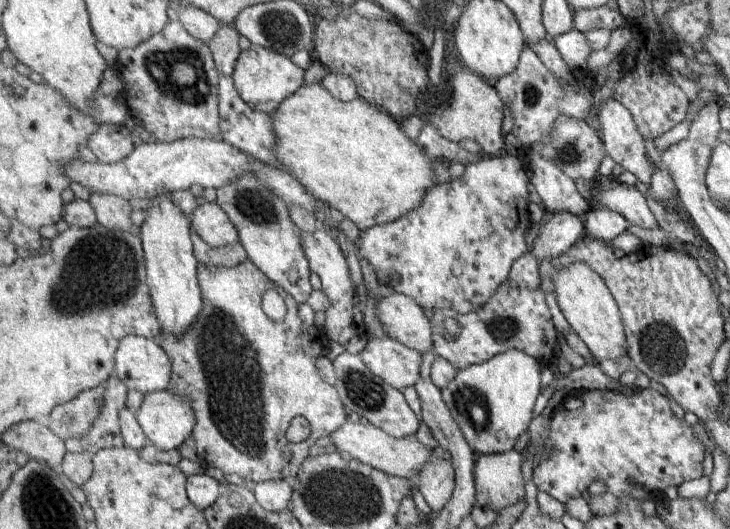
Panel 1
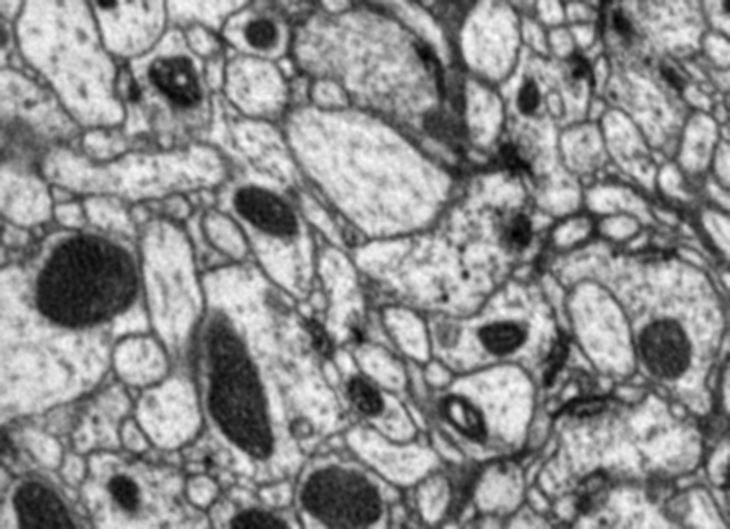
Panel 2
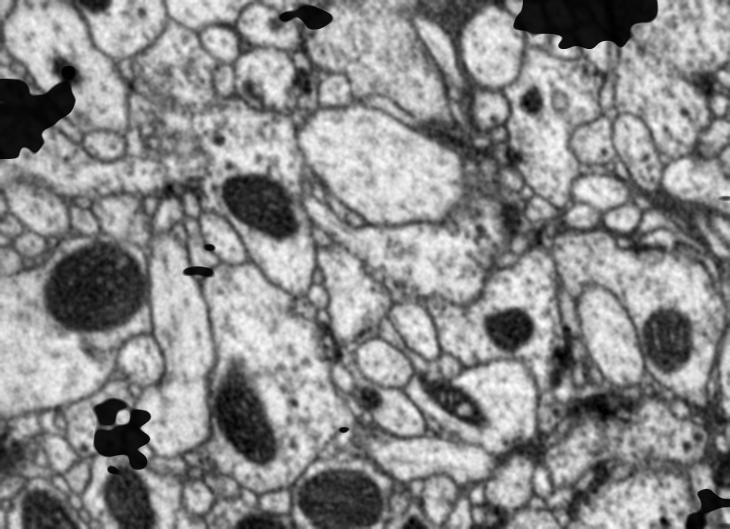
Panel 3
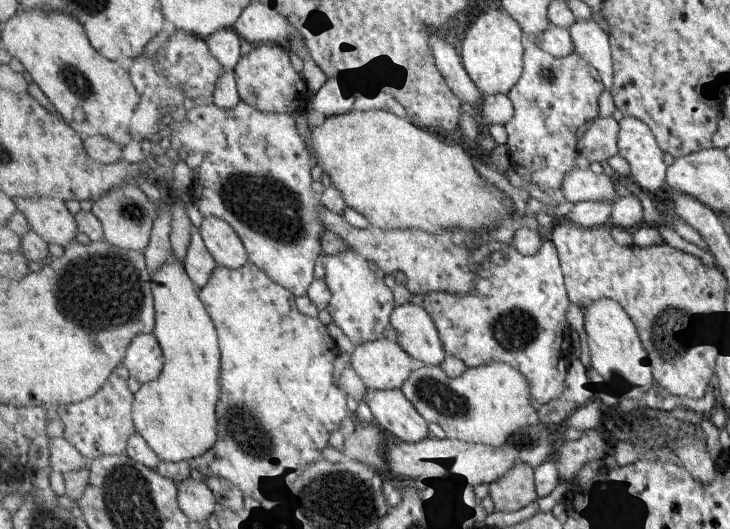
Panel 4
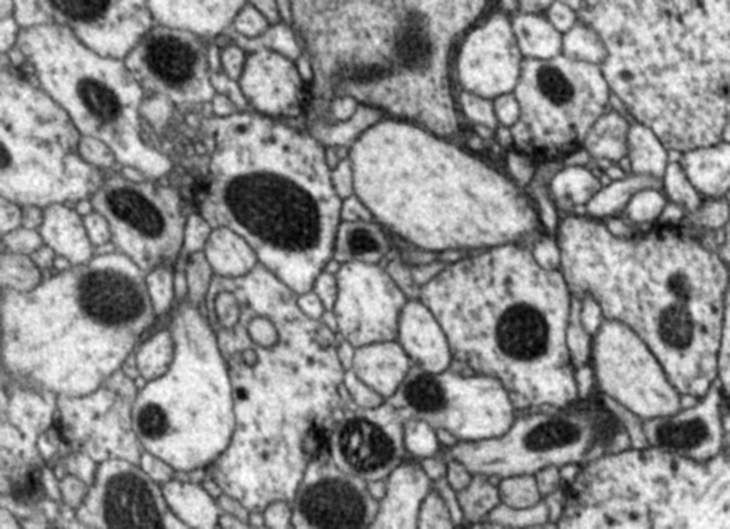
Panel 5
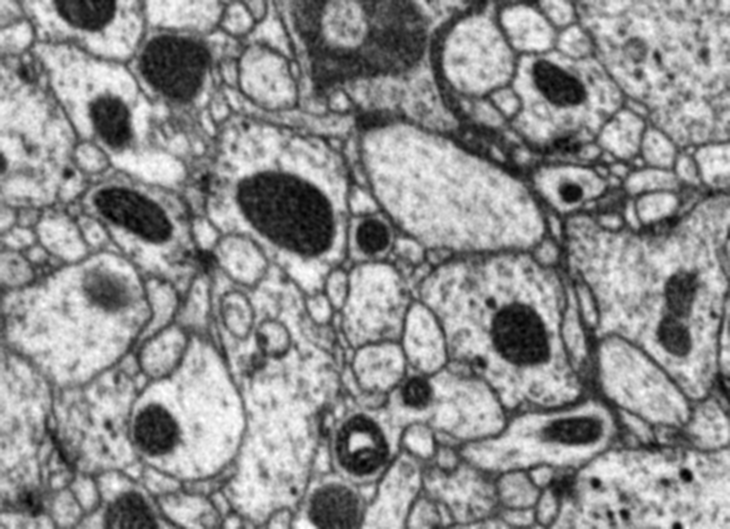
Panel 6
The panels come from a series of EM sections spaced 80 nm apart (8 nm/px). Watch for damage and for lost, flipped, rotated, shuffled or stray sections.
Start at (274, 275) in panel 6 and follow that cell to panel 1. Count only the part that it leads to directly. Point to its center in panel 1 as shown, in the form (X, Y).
(248, 377)

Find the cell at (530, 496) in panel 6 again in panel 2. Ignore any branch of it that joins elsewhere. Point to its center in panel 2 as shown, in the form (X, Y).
(499, 488)

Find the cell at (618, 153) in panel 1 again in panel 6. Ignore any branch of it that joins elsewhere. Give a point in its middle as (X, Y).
(659, 152)

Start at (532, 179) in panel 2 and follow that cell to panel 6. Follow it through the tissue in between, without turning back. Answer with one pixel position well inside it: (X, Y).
(568, 97)

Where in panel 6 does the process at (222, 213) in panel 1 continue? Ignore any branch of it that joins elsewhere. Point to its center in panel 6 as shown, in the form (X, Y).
(244, 261)

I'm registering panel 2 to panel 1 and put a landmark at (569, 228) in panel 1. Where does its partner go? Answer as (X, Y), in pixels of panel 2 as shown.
(571, 237)

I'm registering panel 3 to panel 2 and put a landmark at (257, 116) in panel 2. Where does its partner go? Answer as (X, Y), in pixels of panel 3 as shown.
(263, 109)

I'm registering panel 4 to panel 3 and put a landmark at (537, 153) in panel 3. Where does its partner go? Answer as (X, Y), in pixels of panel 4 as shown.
(537, 153)

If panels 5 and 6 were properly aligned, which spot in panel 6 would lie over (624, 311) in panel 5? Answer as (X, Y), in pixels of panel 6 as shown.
(621, 317)

